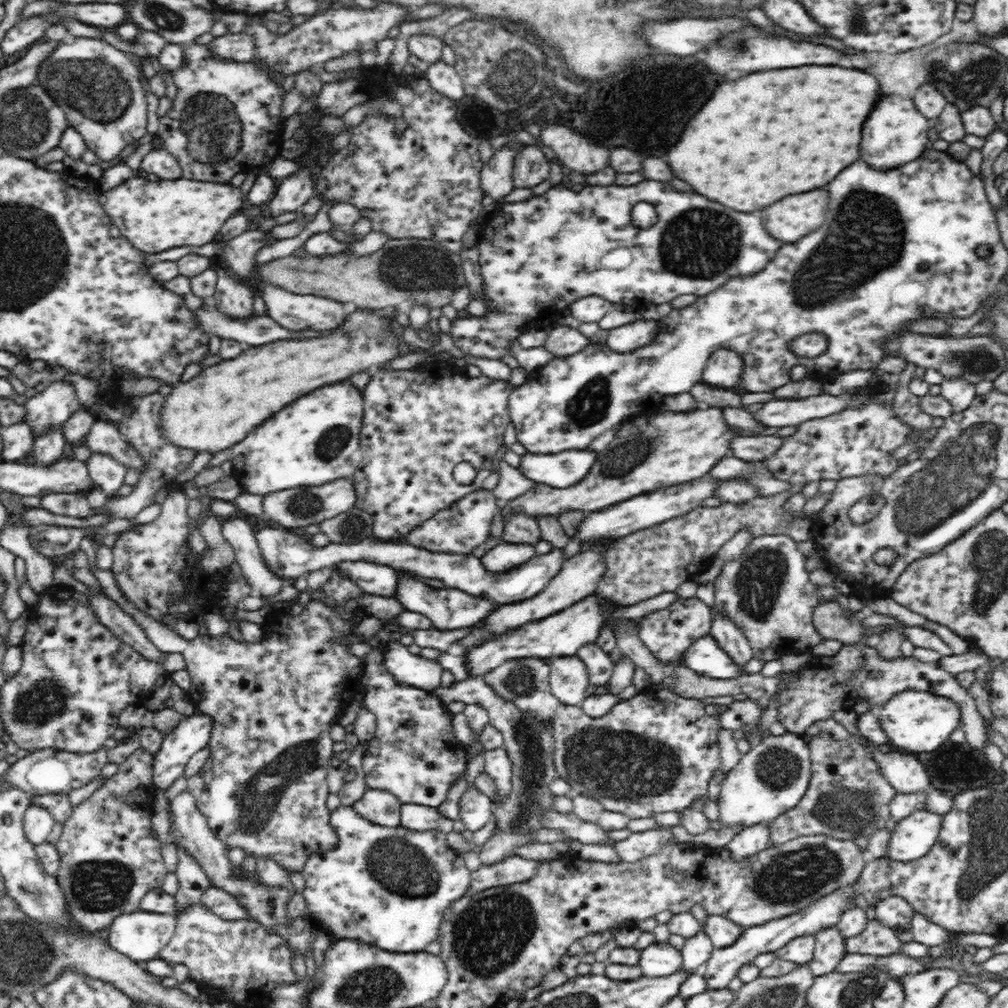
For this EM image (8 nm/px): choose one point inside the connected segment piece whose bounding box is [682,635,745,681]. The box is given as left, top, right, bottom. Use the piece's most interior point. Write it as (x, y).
(706, 657)

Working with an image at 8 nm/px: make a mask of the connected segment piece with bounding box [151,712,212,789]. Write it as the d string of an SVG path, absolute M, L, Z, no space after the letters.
M194 712L165 733L164 740L153 754L151 774L155 788L167 789L184 774L191 756L205 748L211 737L212 718Z

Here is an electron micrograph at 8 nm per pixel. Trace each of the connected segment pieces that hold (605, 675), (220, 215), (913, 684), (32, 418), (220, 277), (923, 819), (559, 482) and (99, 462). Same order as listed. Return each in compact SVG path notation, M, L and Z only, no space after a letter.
M588 643L578 647L577 657L586 663L590 683L594 687L607 686L613 675L614 662L597 643Z
M130 178L110 190L101 192L100 203L111 222L119 228L121 240L147 254L175 246L192 246L196 250L207 242L214 242L222 225L232 216L236 216L240 211L250 210L238 187L228 183L186 178L158 182L150 182L146 178Z
M856 643L855 645L844 645L832 656L813 657L804 670L802 670L799 678L794 678L793 676L784 678L779 685L779 689L782 687L788 687L788 689L784 690L780 697L777 698L780 701L777 718L780 719L780 722L786 727L786 732L795 735L800 736L800 734L802 734L813 722L832 717L836 710L853 708L863 699L868 701L870 704L869 710L871 710L872 706L884 706L884 703L887 703L889 698L892 698L892 695L898 694L900 691L920 690L950 698L958 705L961 712L961 722L966 726L963 728L965 740L968 741L968 744L971 747L984 752L983 748L988 741L987 732L979 725L982 717L979 714L978 709L976 709L974 698L968 693L968 690L958 685L955 675L942 670L936 662L922 662L914 659L912 656L903 656L902 658L888 660L887 658L882 658L874 647Z
M52 382L46 390L38 392L25 403L27 417L24 421L32 427L34 440L48 430L63 428L63 424L83 405L70 382Z
M216 268L216 290L211 303L216 305L224 315L234 319L253 317L252 304L254 294L248 286L240 284L236 276L228 274L226 268Z
M916 809L896 822L887 844L892 860L910 862L924 856L940 836L941 815Z
M565 450L556 454L534 454L527 452L521 456L519 471L530 480L551 487L567 487L583 479L595 463L593 450Z
M85 444L74 446L73 454L86 463L94 487L104 490L110 501L116 498L116 491L124 484L126 467L108 454L91 452Z

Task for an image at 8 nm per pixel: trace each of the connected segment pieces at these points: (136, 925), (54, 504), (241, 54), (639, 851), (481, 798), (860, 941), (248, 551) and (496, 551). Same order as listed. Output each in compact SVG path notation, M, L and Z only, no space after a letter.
M132 911L112 918L112 922L107 926L106 939L114 950L129 956L132 960L149 961L159 958L159 952L165 948L175 933L176 925L176 918L172 913L158 914L156 911Z
M82 492L48 493L41 497L40 507L54 514L74 516L74 518L85 518L95 511Z
M246 31L216 37L208 45L210 45L210 51L212 51L214 57L238 62L252 60L254 52L256 52L254 37L250 33L246 33Z
M660 826L654 830L646 830L646 832L634 832L626 840L615 842L613 847L620 861L631 863L652 856L660 850L664 842L672 840L674 840L674 834L671 828Z
M470 784L459 804L459 819L466 826L466 830L473 833L486 826L491 821L493 804L487 794L480 792L474 784Z
M867 919L862 932L845 938L845 949L848 953L880 957L898 954L903 944L898 937L900 931L898 928L884 925L878 919Z
M239 514L222 519L221 529L223 538L234 549L242 575L253 589L253 595L262 598L276 595L284 582L266 567L252 524Z
M503 541L486 552L480 561L482 567L488 570L488 574L500 575L524 565L528 560L535 557L536 549L534 546Z

